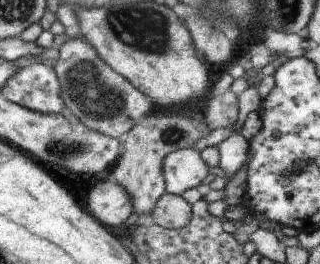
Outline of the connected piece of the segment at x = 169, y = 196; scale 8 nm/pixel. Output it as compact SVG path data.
M166 193L163 195L151 213L151 220L165 228L184 228L191 223L192 219L193 203L188 202L179 194Z

